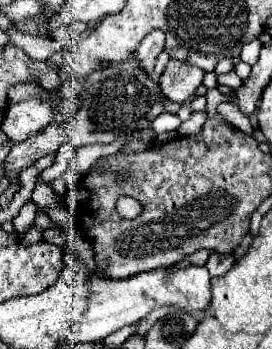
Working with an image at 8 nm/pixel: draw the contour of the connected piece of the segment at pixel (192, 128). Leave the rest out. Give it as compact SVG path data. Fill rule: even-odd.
M194 112L191 114L188 122L183 122L177 130L179 135L194 136L197 134L207 119L207 112Z

